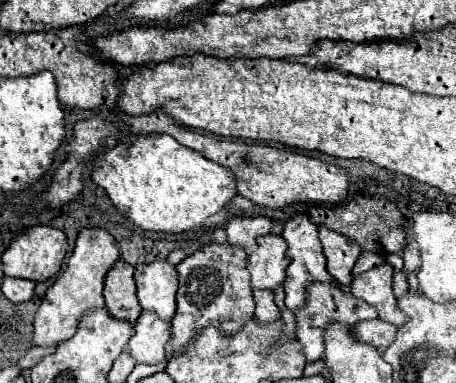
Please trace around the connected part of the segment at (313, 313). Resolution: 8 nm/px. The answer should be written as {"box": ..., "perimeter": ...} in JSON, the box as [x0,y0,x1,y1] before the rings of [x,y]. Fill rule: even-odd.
{"box":[295,282,377,362],"perimeter":[[[311,282],[307,284],[307,294],[305,294],[305,304],[295,310],[295,326],[297,326],[297,340],[303,346],[303,354],[309,362],[321,360],[323,358],[323,330],[329,322],[341,322],[345,326],[353,326],[363,320],[373,320],[377,316],[377,310],[369,306],[367,302],[341,292],[335,284],[329,282]]]}

